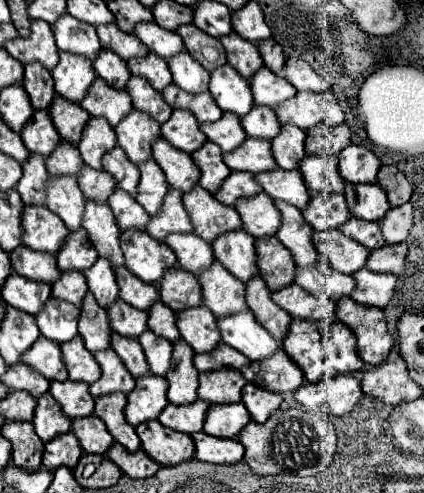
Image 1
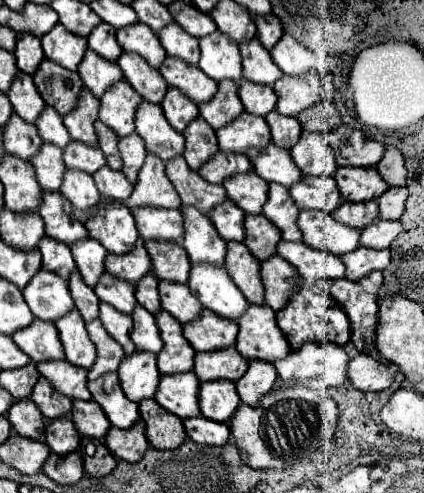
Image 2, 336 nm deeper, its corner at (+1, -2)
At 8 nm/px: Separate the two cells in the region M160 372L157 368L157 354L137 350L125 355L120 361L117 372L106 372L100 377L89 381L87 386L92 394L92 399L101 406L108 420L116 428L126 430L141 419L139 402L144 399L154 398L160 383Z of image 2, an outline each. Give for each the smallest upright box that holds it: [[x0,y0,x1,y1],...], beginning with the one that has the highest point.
[[117,350,160,402],[87,372,141,430]]

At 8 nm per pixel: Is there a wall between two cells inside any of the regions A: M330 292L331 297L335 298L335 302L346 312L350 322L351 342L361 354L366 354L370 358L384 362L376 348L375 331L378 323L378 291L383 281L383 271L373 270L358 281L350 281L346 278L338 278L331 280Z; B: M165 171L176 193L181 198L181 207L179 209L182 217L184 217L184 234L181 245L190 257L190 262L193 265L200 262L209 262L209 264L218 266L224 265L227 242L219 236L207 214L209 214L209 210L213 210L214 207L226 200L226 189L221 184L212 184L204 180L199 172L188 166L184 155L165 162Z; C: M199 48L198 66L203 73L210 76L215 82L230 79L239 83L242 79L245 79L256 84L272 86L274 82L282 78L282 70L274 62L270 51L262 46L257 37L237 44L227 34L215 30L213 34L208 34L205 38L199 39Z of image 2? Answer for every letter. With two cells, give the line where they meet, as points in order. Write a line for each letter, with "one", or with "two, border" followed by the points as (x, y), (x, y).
A: one
B: two, border (181, 205), (192, 205), (206, 215)
C: two, border (238, 44), (241, 75), (243, 78)

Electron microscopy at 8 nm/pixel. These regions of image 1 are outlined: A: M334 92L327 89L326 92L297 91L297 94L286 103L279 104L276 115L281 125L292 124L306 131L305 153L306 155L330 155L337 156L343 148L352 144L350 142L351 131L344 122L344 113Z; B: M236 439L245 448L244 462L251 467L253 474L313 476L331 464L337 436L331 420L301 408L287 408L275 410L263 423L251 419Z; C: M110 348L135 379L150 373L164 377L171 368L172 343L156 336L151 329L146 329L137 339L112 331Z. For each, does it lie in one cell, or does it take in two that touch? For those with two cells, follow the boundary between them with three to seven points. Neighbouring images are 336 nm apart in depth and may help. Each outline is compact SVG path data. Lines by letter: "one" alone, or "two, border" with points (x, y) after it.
A: two, border (343, 122), (334, 126), (323, 121), (317, 122), (305, 130)
B: one
C: two, border (136, 339), (142, 348), (150, 372)

